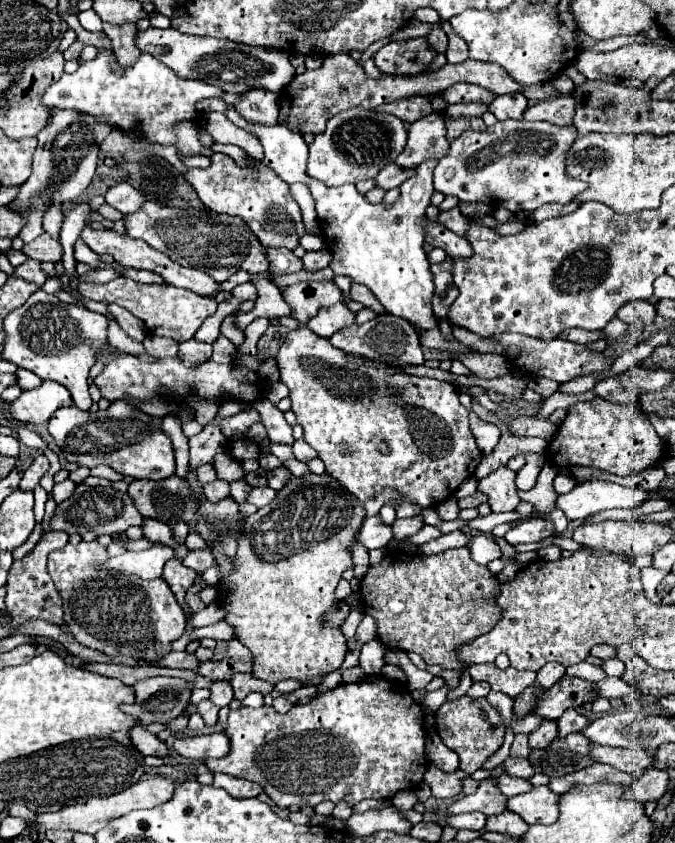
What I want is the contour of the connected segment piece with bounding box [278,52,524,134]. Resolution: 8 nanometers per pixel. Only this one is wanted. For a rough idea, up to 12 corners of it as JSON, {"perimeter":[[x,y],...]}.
{"perimeter":[[346,52],[282,90],[278,124],[322,134],[342,110],[432,96],[456,82],[522,92],[488,62],[368,78]]}

